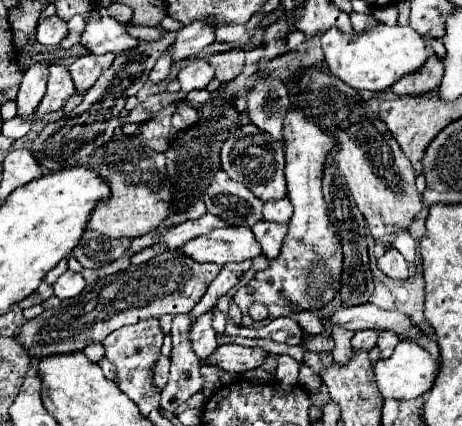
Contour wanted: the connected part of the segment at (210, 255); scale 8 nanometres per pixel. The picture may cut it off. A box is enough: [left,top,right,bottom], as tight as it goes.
[179,227,259,263]

